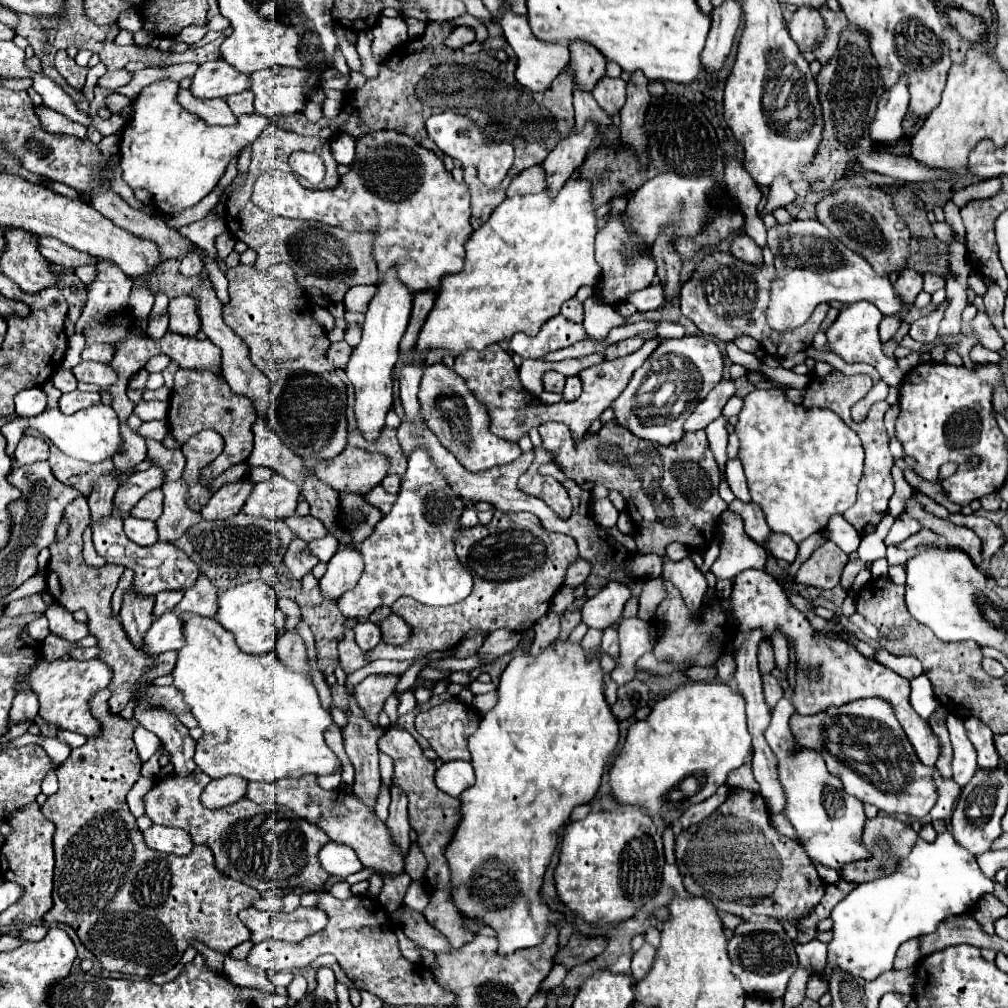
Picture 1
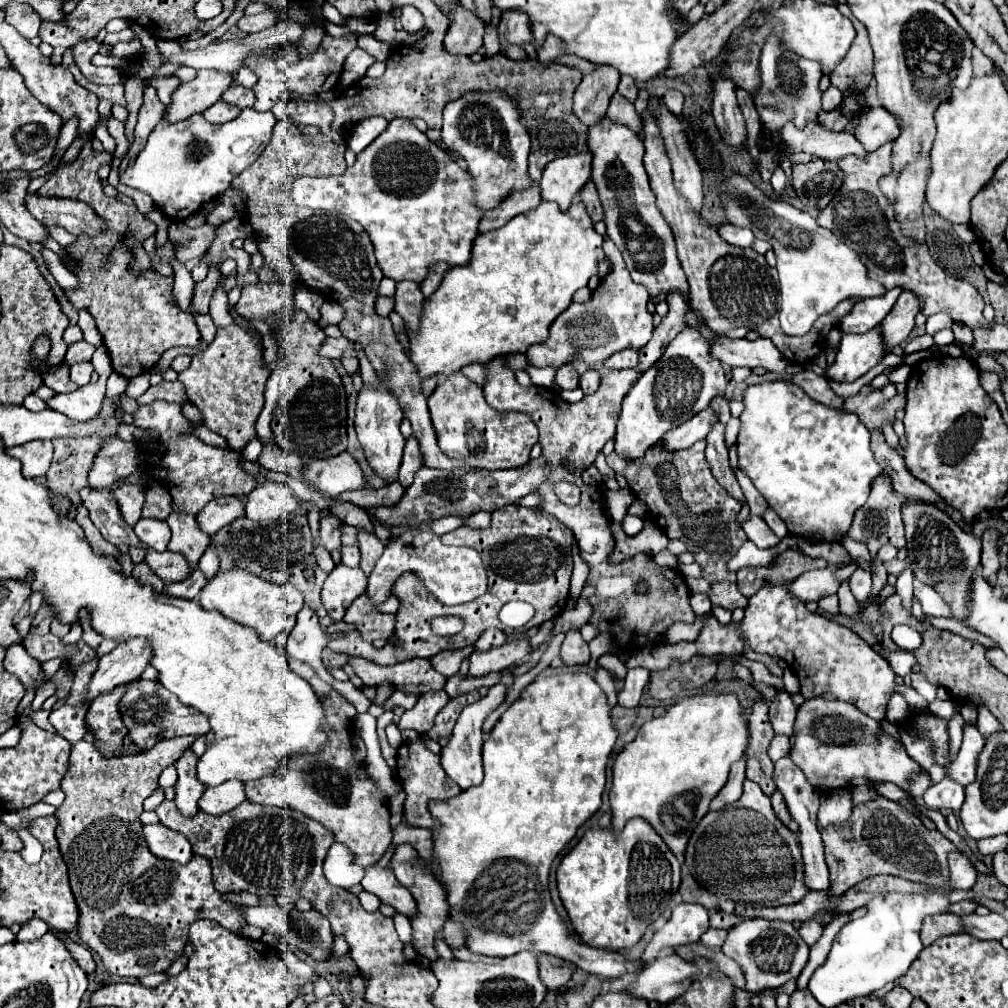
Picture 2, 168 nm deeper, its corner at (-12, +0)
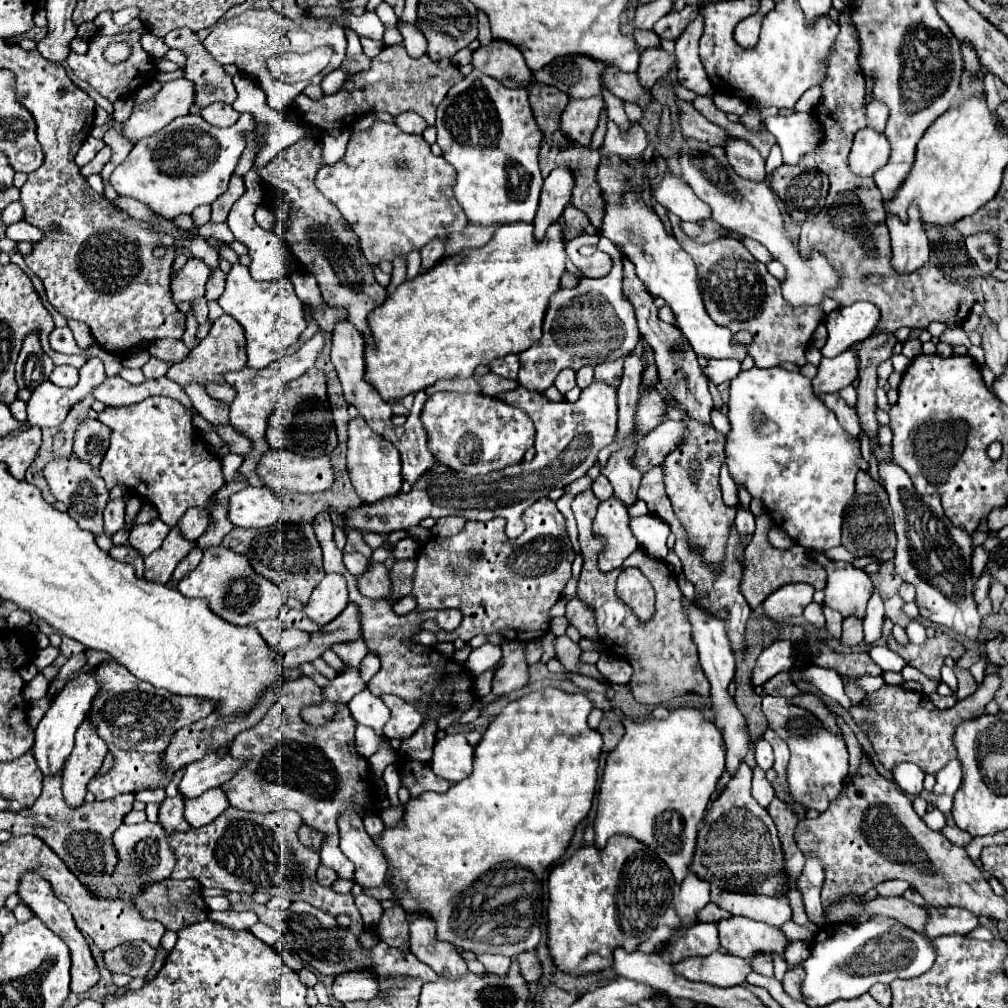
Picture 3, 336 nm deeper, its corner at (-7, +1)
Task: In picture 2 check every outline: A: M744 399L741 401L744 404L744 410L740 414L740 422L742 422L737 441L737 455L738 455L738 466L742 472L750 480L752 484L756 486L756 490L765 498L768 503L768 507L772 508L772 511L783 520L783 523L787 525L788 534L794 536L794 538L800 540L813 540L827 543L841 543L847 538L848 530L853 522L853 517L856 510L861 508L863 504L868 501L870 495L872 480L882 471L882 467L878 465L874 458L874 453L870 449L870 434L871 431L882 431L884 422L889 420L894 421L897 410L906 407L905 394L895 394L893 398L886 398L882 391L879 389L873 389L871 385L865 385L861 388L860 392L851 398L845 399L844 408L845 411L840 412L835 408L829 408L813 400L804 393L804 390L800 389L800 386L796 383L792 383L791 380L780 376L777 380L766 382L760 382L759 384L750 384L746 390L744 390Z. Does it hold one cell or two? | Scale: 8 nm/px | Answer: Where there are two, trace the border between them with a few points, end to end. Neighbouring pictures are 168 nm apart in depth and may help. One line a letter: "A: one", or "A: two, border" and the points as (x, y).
A: two, border (845, 411), (855, 413), (870, 431)

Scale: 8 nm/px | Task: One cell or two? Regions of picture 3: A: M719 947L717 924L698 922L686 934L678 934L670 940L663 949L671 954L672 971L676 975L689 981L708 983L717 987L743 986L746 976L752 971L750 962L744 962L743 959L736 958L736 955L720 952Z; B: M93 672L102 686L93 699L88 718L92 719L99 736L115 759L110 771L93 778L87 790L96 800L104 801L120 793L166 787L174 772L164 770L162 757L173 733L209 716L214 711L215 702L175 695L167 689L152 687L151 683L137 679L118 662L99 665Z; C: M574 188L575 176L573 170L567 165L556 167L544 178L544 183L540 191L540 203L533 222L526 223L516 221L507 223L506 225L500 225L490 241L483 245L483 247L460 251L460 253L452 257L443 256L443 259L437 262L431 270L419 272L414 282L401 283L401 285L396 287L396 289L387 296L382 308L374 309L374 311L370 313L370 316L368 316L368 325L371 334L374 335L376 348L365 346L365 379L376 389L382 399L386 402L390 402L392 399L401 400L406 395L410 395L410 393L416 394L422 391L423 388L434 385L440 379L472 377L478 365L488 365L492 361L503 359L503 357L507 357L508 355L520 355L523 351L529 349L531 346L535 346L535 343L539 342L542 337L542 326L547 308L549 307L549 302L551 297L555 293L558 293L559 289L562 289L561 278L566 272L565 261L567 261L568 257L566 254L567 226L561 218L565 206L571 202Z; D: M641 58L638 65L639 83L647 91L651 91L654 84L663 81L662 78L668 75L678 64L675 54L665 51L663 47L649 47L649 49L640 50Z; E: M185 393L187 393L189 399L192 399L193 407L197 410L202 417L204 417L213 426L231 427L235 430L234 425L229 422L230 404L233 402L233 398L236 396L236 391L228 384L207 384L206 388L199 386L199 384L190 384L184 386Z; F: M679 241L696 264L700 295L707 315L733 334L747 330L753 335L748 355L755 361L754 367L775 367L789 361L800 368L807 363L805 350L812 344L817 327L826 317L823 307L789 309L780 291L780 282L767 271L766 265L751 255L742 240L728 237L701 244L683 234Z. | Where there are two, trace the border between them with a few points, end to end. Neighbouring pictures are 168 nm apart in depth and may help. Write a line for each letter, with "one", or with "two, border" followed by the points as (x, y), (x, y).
A: two, border (717, 950), (702, 956), (691, 955), (672, 963)
B: one
C: two, border (560, 219), (553, 222), (540, 239), (533, 233), (532, 222)
D: one
E: two, border (206, 388), (205, 390), (211, 396), (224, 400), (229, 404)
F: one

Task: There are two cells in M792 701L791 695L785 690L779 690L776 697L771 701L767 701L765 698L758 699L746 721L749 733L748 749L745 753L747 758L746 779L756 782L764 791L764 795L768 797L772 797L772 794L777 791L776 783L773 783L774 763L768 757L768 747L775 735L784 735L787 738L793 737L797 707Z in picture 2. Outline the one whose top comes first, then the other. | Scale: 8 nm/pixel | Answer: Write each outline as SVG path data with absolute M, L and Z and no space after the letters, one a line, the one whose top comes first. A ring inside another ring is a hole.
M779 690L776 697L769 701L768 716L775 735L784 735L787 738L793 737L797 707L792 701L791 695L785 690Z
M765 698L758 699L752 707L752 713L747 718L749 733L746 779L756 782L764 791L764 795L772 797L777 791L773 783L774 763L768 757L767 751L775 733L769 721L769 701Z

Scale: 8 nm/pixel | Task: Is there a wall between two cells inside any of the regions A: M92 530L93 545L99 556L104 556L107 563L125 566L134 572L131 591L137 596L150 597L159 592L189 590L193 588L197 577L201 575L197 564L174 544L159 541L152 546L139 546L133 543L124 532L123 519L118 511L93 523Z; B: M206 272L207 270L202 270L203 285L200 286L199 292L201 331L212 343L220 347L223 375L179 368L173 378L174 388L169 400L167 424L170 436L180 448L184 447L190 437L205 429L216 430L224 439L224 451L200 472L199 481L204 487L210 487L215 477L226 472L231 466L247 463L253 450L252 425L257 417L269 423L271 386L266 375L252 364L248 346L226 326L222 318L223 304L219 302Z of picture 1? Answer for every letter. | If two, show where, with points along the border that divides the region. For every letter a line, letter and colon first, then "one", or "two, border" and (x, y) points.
A: one
B: two, border (222, 376), (234, 392), (238, 395), (243, 395), (249, 401), (257, 416)

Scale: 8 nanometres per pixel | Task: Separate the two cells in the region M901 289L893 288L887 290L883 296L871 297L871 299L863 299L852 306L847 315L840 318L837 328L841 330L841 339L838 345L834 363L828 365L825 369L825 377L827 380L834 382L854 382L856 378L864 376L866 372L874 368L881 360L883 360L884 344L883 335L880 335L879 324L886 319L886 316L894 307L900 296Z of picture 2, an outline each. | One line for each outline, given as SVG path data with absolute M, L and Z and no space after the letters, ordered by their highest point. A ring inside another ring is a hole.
M893 288L893 290L887 290L883 296L871 297L871 299L863 299L854 303L851 311L842 316L837 324L841 335L865 334L879 327L894 307L900 293L900 288Z
M880 327L865 334L843 335L834 363L825 369L825 377L834 382L854 382L883 360L884 344Z

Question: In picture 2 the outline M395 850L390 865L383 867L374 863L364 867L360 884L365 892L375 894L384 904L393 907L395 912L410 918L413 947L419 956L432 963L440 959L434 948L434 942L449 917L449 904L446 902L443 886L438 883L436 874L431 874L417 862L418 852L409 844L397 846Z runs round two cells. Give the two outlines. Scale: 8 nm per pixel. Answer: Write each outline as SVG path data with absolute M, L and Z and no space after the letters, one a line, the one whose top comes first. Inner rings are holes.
M409 844L397 846L391 858L390 867L394 871L398 883L405 886L416 902L415 915L410 917L412 925L412 944L419 956L428 959L430 963L440 959L434 942L438 933L443 930L446 920L449 917L449 904L446 902L446 896L443 886L438 883L436 874L431 874L429 870L418 863L419 854L410 847Z
M377 863L364 867L360 881L365 892L378 896L384 904L393 907L395 912L412 917L416 912L416 902L405 886L398 883L390 865L383 867Z

